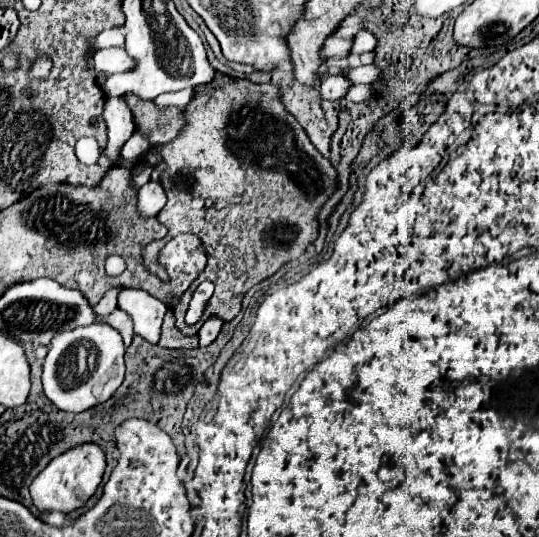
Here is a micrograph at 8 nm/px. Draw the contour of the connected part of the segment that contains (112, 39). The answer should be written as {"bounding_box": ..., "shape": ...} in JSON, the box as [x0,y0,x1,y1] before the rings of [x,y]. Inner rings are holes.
{"bounding_box":[91,28,125,50],"shape":[[[119,28],[119,30],[103,30],[101,34],[97,34],[93,40],[91,40],[91,48],[99,50],[99,48],[109,48],[109,46],[123,46],[125,42],[125,30]]]}

